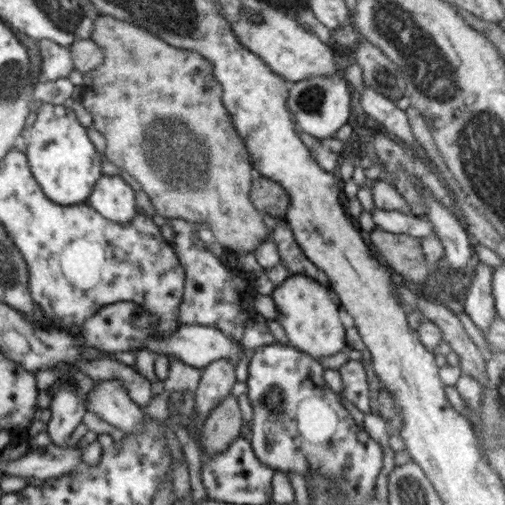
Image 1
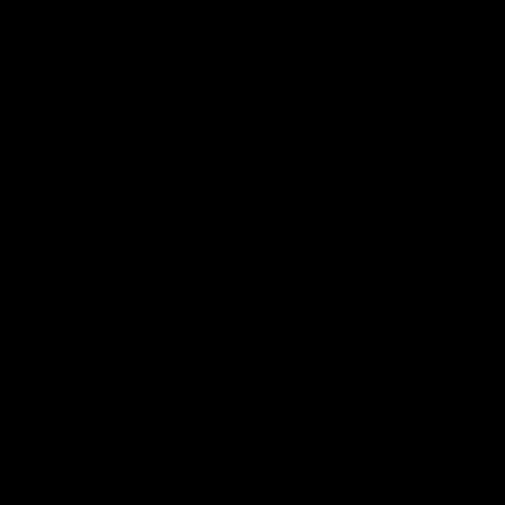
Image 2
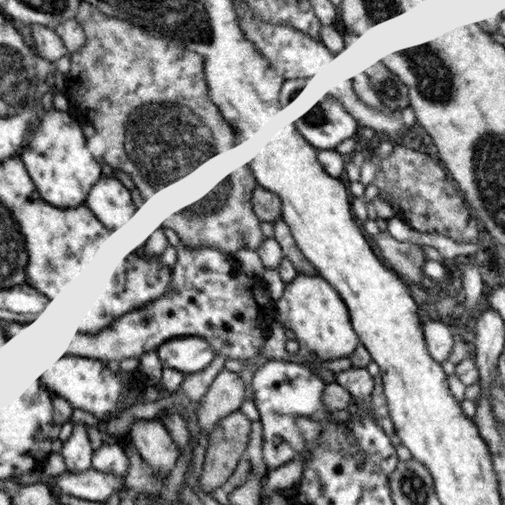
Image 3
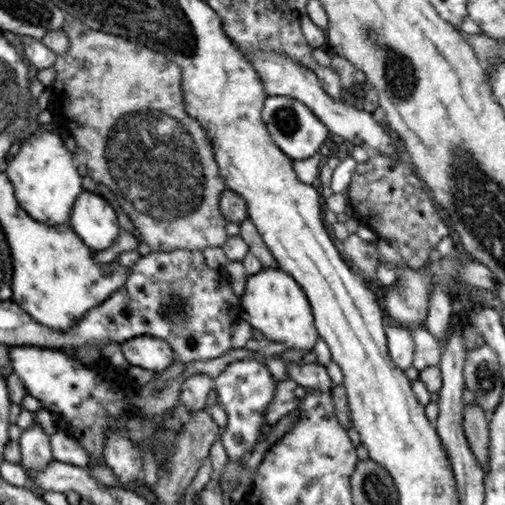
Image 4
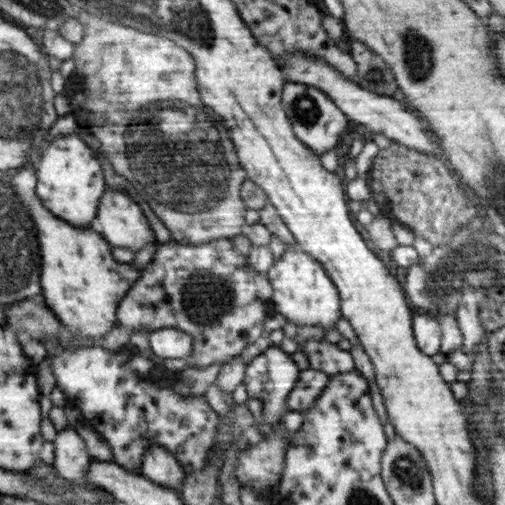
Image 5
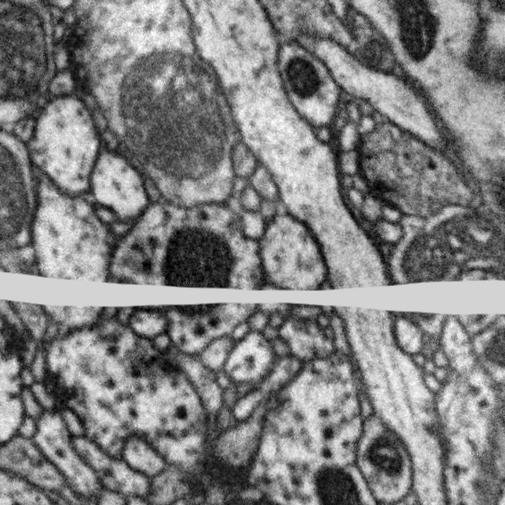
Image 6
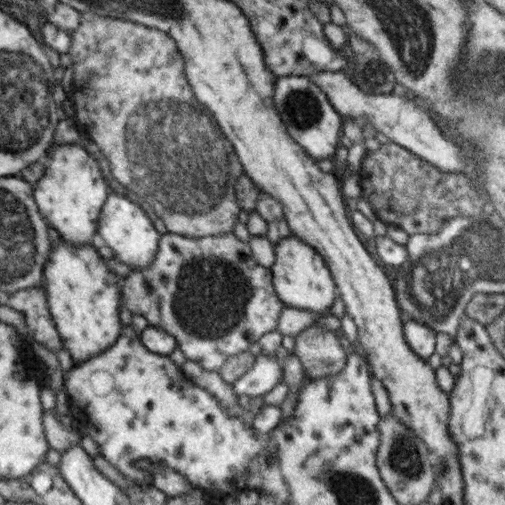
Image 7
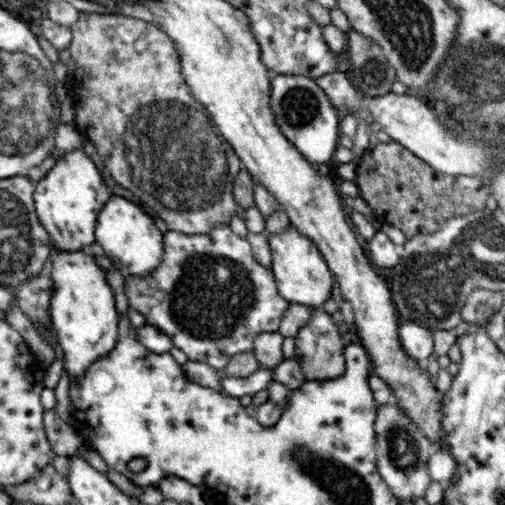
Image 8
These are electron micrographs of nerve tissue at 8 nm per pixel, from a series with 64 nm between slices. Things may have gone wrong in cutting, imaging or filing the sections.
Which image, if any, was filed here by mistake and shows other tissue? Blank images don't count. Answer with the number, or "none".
none

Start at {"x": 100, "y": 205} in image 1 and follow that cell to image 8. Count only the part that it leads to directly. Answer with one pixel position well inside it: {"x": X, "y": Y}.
{"x": 131, "y": 241}

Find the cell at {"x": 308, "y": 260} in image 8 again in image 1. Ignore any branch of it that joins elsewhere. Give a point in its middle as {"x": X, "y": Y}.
{"x": 309, "y": 312}

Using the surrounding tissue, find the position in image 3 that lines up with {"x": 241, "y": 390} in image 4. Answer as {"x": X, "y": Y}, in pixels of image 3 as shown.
{"x": 279, "y": 392}

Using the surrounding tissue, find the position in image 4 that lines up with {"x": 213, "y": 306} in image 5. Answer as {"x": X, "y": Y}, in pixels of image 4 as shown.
{"x": 186, "y": 315}

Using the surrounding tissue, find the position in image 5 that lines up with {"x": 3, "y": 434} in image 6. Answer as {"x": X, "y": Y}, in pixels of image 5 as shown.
{"x": 25, "y": 463}

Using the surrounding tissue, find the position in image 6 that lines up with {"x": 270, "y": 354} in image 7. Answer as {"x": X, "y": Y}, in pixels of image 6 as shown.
{"x": 254, "y": 337}

